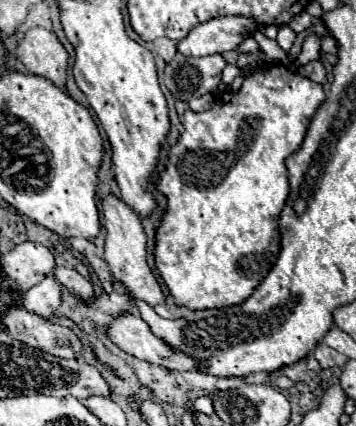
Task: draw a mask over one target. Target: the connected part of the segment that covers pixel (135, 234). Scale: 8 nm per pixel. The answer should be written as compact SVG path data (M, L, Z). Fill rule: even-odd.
M112 193L104 195L100 199L100 205L102 205L102 213L104 213L104 227L106 227L106 253L104 253L104 257L112 269L114 279L118 279L130 291L130 295L134 299L142 299L148 305L164 303L162 289L146 263L146 235L142 231L140 217L136 215L136 211L132 211L132 207L128 207L120 197L116 197Z

